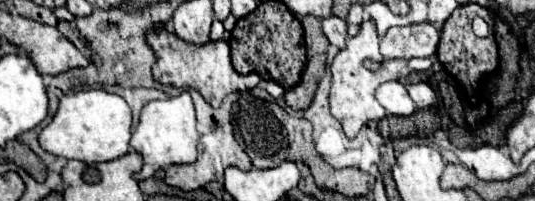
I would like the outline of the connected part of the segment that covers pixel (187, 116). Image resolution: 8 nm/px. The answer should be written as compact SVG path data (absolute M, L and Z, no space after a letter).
M187 91L181 93L179 97L169 97L165 101L149 101L141 109L137 129L131 135L131 147L143 155L143 169L135 175L135 179L143 181L151 177L157 169L195 161L200 138L195 129L195 107Z

